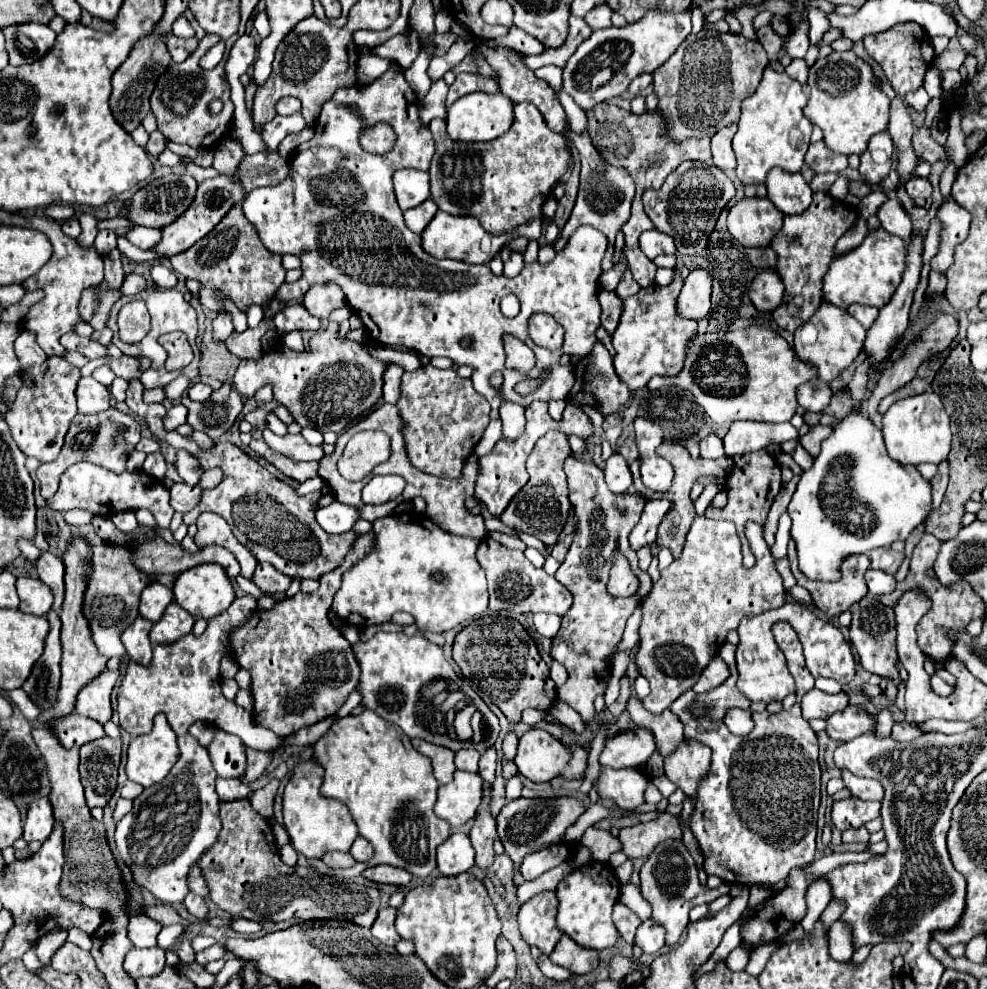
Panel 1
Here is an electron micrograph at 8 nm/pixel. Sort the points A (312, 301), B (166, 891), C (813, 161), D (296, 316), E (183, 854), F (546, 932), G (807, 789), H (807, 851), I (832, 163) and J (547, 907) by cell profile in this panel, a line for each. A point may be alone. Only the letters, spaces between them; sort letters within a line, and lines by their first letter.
A
B E
C I
D
F J
G H

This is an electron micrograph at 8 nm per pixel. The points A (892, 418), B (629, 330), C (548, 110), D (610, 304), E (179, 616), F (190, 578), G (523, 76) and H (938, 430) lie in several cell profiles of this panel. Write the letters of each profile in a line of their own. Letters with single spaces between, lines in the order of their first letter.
A H
B
C G
D
E
F

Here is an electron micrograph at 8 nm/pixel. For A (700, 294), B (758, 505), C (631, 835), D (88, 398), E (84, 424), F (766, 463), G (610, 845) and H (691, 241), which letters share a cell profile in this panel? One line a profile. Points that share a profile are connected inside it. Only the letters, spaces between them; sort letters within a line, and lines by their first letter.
A
B F
C
D
E
G
H

